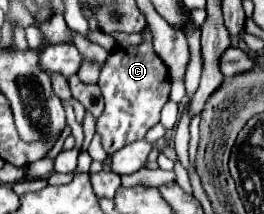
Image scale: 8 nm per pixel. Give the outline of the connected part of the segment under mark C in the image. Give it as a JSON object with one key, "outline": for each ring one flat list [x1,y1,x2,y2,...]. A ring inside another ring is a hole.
{"outline":[[148,28,140,32,144,42,140,46,116,48,110,52,106,64,100,70,98,86,106,100,102,116,96,120,96,130,102,136,102,146,108,154,122,150,124,146,142,140,148,128,160,120,160,110,168,102,170,94,170,76,166,64,158,58,152,48,152,36]]}

